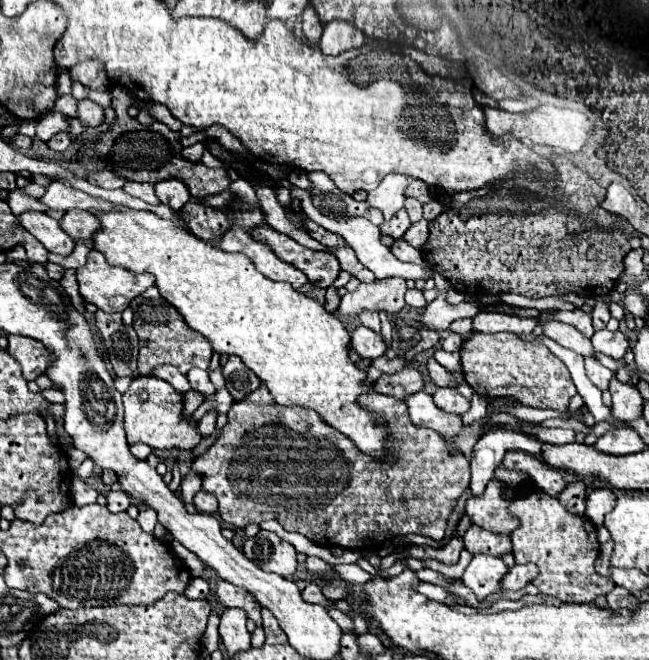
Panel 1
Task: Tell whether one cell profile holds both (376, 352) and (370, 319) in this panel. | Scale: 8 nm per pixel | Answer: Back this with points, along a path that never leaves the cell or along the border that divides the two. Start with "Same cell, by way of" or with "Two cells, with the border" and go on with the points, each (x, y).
Two cells, with the border (358, 323), (366, 326), (366, 328), (370, 328), (370, 330), (373, 330), (376, 334), (381, 334)

